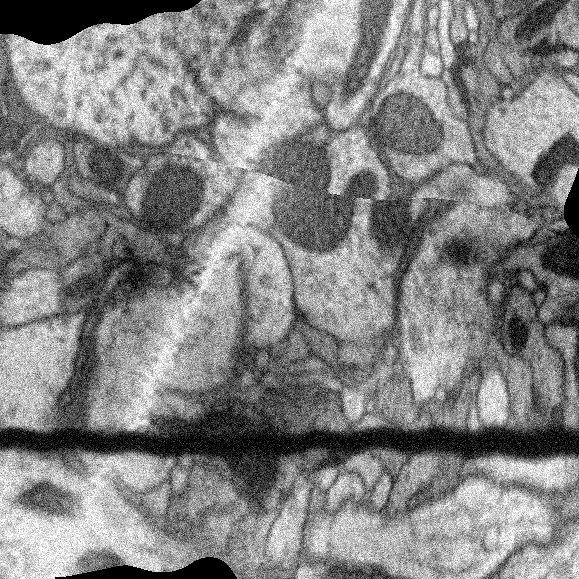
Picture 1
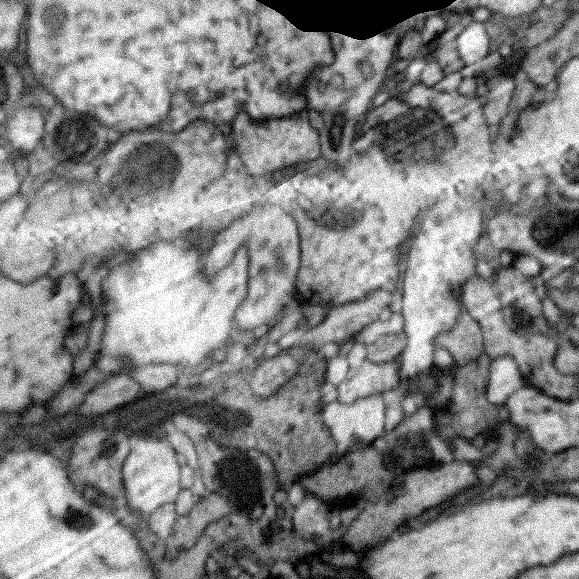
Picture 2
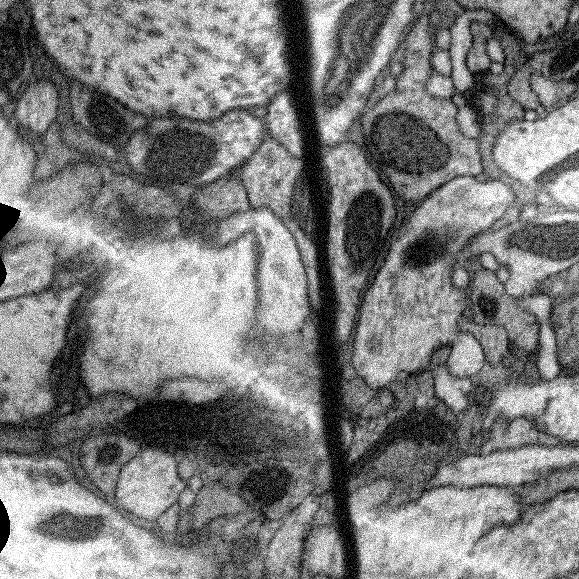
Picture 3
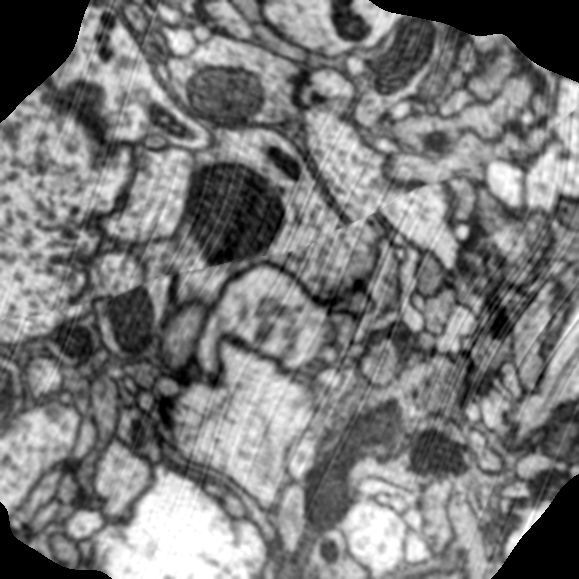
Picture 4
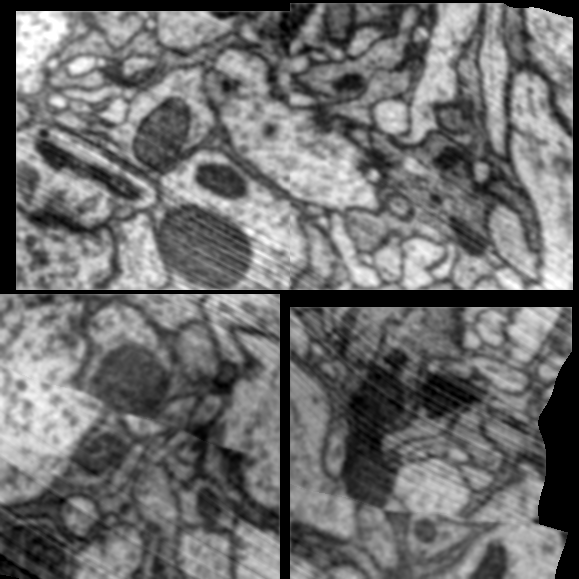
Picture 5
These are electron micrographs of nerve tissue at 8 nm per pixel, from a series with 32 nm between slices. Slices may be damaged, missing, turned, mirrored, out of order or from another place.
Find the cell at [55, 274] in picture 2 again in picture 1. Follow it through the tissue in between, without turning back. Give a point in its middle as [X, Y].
[82, 283]

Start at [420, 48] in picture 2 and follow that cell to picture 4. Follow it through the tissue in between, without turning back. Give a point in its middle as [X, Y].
[138, 20]

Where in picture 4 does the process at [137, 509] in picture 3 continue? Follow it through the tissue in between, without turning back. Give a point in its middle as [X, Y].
[376, 537]

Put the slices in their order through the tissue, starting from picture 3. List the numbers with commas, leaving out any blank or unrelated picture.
3, 1, 5, 4, 2

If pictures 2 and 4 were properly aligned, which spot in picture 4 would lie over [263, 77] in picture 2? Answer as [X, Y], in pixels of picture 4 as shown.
[77, 180]

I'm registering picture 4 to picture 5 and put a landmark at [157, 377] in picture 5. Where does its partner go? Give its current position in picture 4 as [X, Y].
[145, 331]

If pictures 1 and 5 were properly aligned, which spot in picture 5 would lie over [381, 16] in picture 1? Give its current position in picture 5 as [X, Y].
[72, 159]

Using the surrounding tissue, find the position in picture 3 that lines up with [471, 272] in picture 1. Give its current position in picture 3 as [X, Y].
[433, 268]

